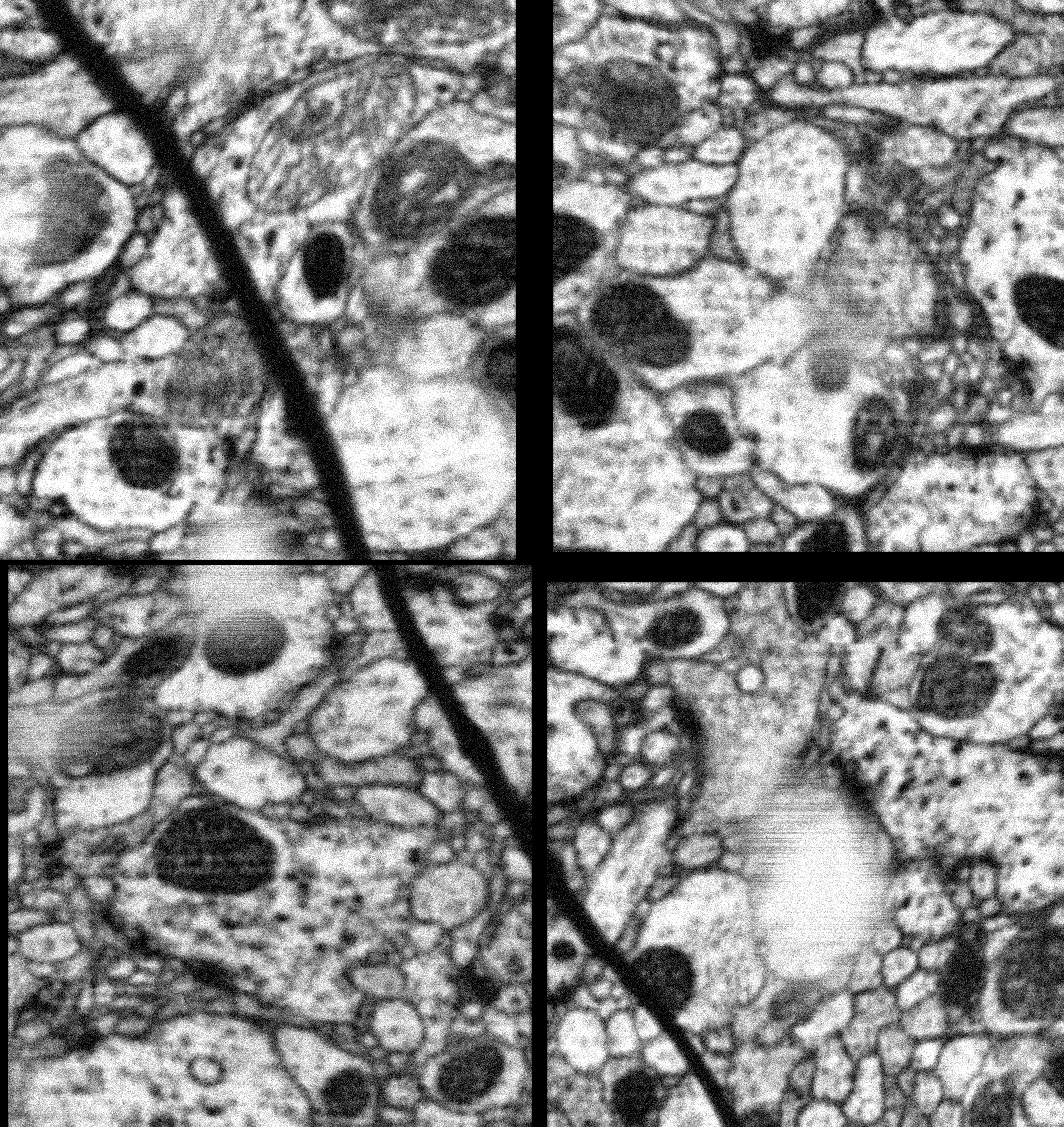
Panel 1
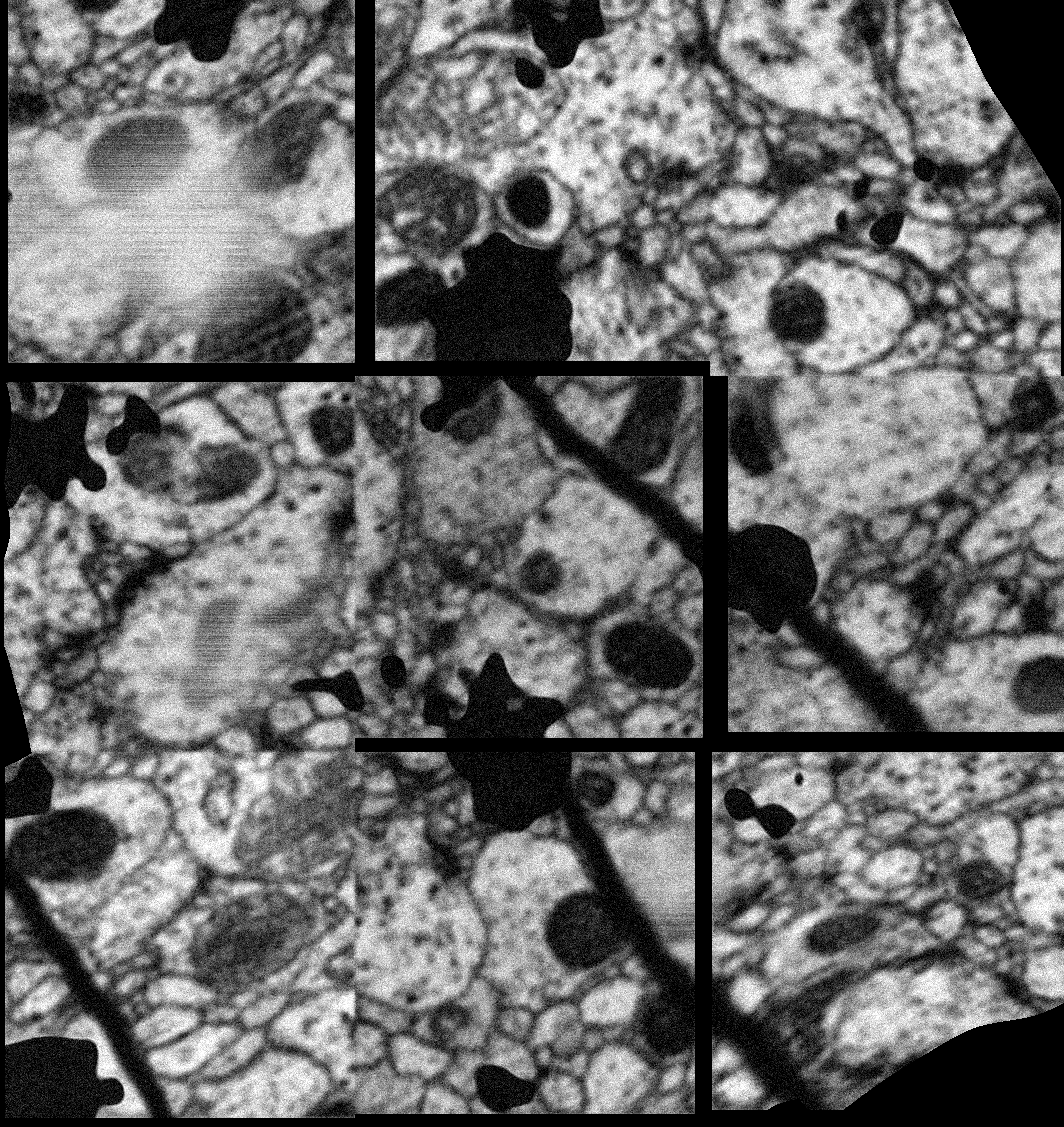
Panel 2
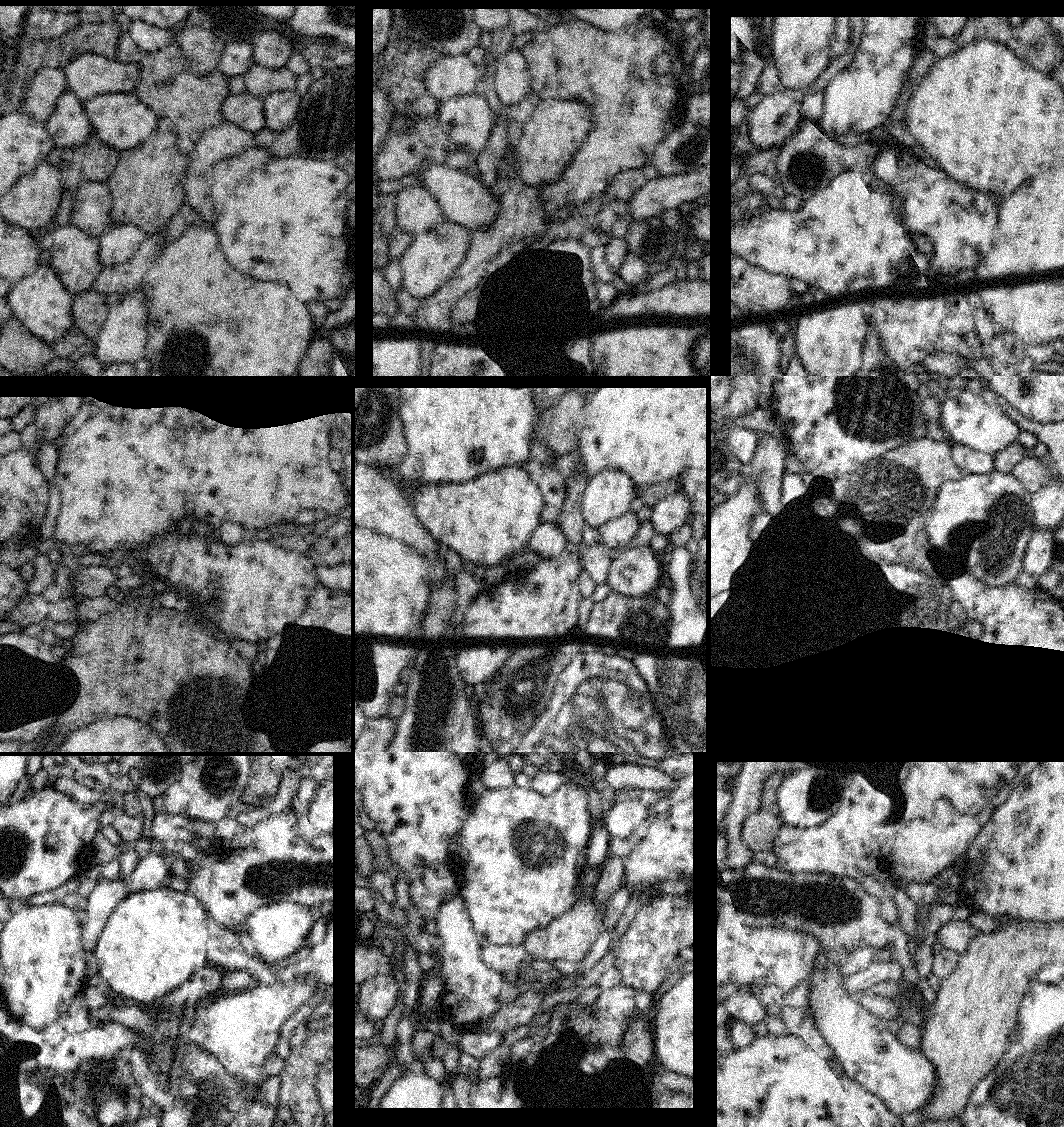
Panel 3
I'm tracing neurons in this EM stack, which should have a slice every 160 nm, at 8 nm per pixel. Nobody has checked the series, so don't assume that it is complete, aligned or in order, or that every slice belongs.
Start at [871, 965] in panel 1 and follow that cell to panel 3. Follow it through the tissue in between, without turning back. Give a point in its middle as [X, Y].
[245, 109]

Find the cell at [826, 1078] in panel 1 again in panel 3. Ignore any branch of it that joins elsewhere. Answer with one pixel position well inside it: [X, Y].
[119, 118]

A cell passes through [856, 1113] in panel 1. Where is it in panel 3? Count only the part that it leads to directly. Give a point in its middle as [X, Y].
[88, 74]

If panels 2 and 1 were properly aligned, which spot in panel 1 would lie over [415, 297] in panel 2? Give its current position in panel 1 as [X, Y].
[475, 255]

